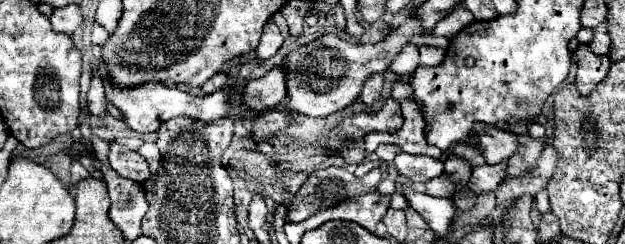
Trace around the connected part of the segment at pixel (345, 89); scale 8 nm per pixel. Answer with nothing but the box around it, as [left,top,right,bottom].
[279,18,421,118]

